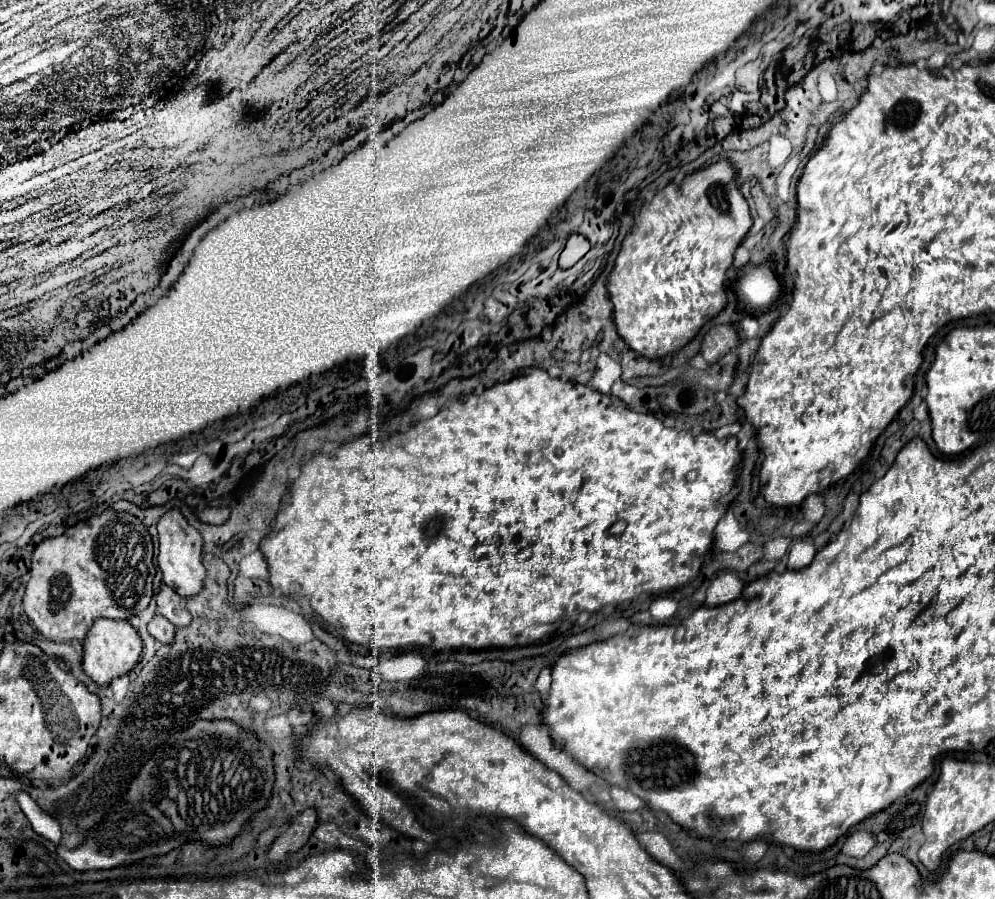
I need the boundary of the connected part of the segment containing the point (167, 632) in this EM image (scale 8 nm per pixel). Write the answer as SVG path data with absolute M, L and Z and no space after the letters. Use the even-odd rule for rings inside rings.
M156 614L150 622L148 622L148 632L156 638L156 640L160 640L162 644L168 644L168 642L172 642L172 638L174 638L174 624L170 624L164 616L160 616L160 614Z

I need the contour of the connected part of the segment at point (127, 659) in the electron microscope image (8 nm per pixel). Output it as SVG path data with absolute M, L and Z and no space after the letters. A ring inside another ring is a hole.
M96 620L84 638L84 672L100 686L130 672L142 652L142 640L128 620Z

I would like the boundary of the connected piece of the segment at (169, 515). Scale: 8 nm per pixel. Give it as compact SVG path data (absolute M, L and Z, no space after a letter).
M178 508L168 510L158 522L158 536L160 536L160 552L158 552L158 566L162 570L162 580L170 588L174 588L182 598L194 596L202 590L202 580L206 570L202 566L202 536L194 530Z

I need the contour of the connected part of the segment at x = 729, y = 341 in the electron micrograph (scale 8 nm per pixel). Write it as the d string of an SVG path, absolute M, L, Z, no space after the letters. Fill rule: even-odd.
M712 326L704 338L702 338L702 348L700 354L708 364L718 362L724 354L728 354L736 344L740 342L734 326Z

